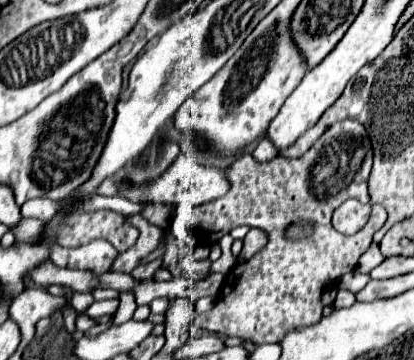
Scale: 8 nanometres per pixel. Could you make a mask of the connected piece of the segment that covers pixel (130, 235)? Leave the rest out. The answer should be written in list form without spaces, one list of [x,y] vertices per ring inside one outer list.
[[[101,209],[93,213],[73,213],[69,221],[65,221],[65,229],[57,233],[57,245],[61,247],[81,247],[93,239],[109,241],[119,253],[134,245],[139,237],[139,230],[127,225],[127,217]]]

